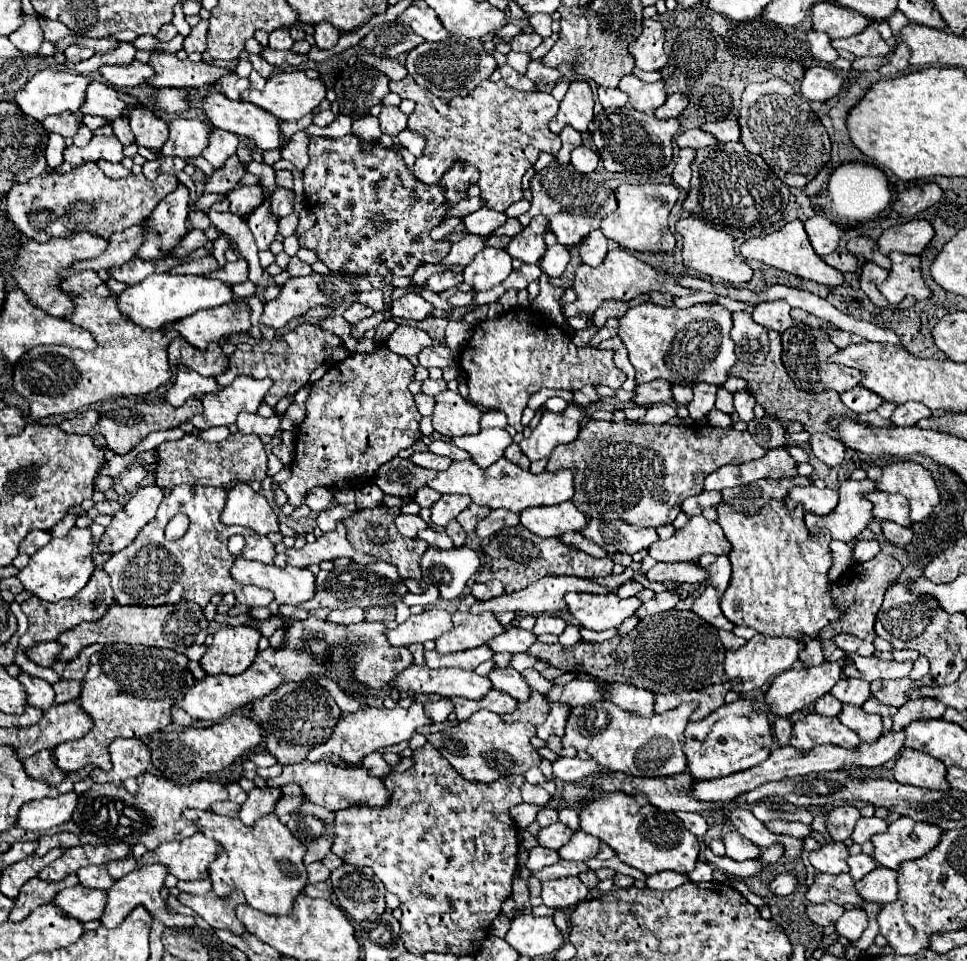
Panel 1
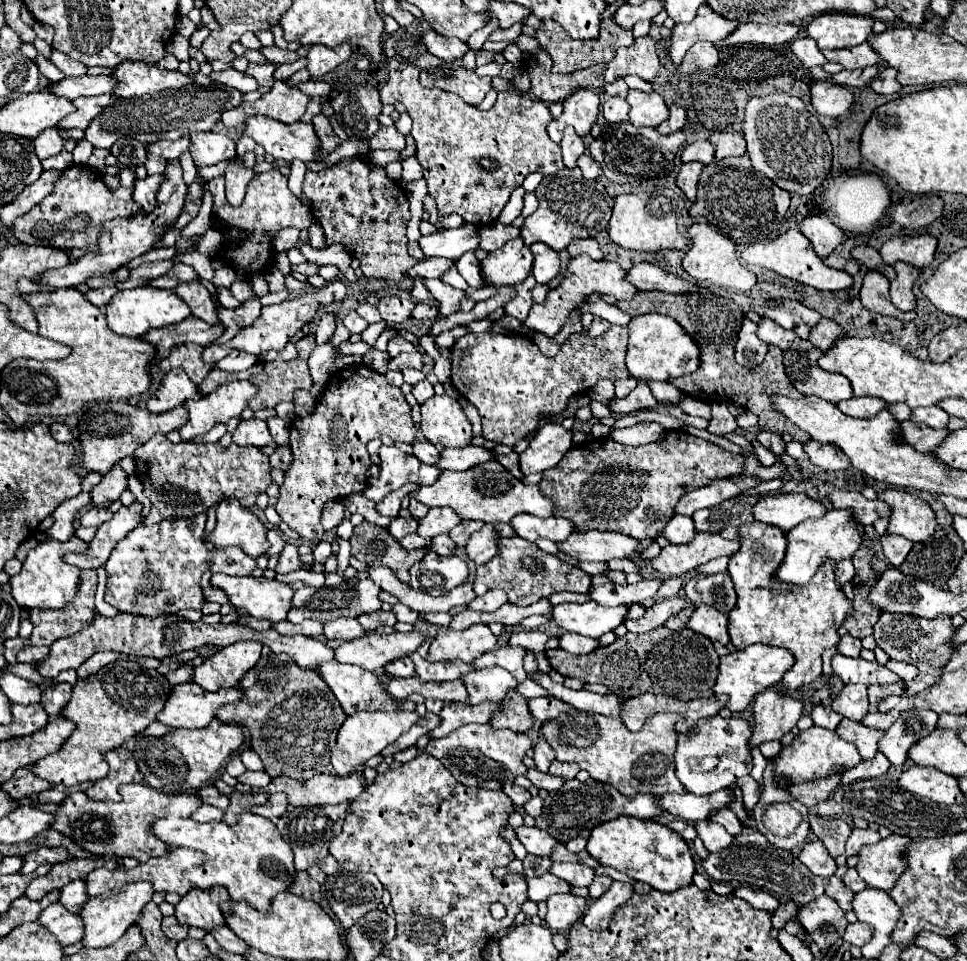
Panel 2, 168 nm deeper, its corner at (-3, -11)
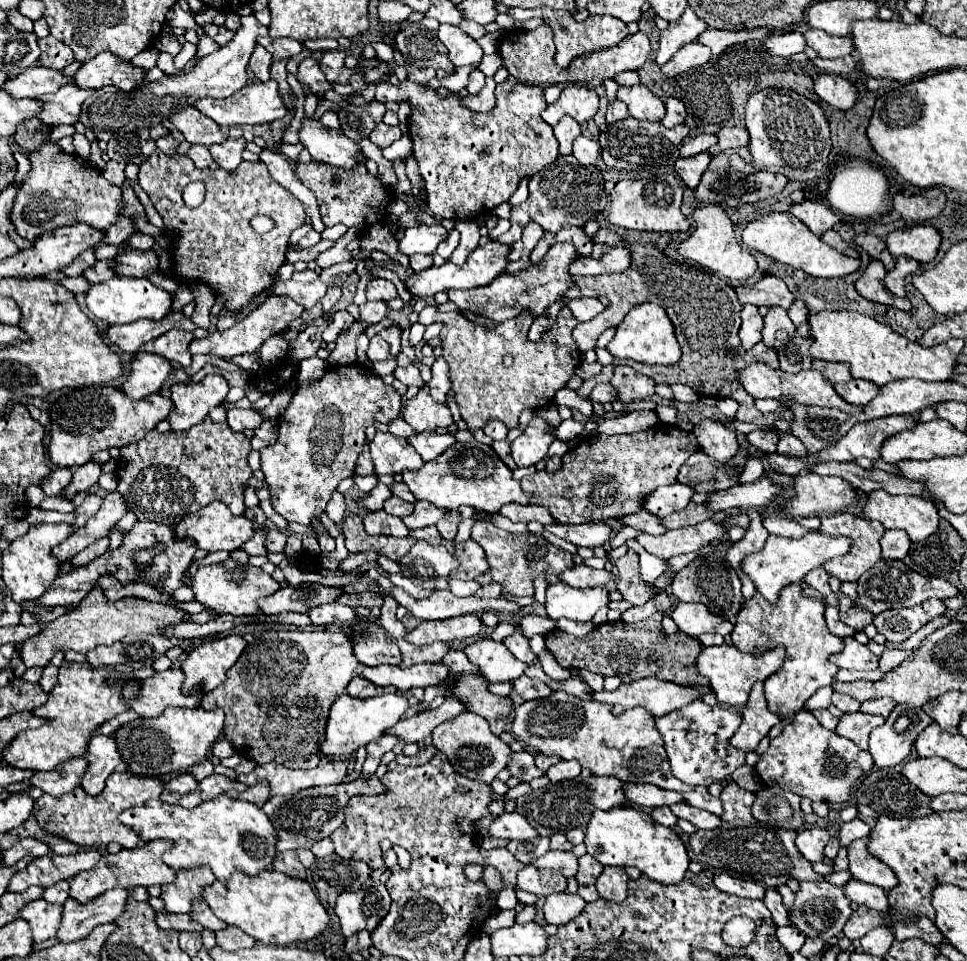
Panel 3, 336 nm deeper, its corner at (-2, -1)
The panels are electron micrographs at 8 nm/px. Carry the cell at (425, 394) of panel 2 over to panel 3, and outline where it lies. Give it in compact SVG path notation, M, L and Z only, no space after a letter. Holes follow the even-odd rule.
M407 365L407 367L395 367L393 371L393 377L399 379L401 383L405 385L417 385L417 387L423 387L423 379L421 379L421 373L415 365Z

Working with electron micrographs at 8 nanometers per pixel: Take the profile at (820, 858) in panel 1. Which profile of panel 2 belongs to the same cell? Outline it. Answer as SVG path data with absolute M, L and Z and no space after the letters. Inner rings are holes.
M812 841L806 843L798 855L798 859L814 873L820 877L832 877L832 873L836 873L836 861L828 855L828 851L824 849L824 845L820 841Z

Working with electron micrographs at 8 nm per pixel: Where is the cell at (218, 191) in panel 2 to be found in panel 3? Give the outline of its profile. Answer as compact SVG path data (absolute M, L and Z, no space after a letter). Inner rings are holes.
M191 145L185 155L195 163L195 167L209 167L213 163L209 149L203 145Z

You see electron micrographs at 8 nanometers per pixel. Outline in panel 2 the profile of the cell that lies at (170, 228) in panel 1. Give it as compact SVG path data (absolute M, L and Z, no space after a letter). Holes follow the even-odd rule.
M168 161L164 175L166 175L166 181L162 183L162 187L156 195L156 209L152 213L138 211L130 217L112 219L112 221L104 223L102 233L100 233L100 241L98 241L98 247L100 247L98 255L86 251L86 255L70 261L66 267L50 269L48 275L40 277L40 283L54 285L54 287L74 287L78 283L84 283L90 277L108 275L108 273L116 271L118 267L128 265L134 257L142 257L148 251L152 251L162 241L162 237L174 227L174 223L178 221L182 207L184 207L184 201L186 201L186 195L188 195L188 185L182 181L182 167L178 161Z

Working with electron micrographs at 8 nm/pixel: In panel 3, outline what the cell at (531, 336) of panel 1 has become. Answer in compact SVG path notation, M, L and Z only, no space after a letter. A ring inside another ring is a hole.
M427 305L419 313L419 323L425 327L443 323L440 338L443 339L443 355L451 371L449 375L455 401L471 429L483 427L483 423L489 419L499 419L509 429L517 427L517 419L523 409L541 409L551 403L555 393L563 389L573 375L579 363L579 349L571 337L573 327L577 325L573 313L563 307L557 315L555 325L537 343L527 341L532 322L529 311L491 329L469 321L459 311L441 313L435 305Z

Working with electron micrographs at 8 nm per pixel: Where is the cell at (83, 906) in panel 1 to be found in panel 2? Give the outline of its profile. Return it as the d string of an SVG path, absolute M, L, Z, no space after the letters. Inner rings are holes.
M62 903L48 905L40 913L38 923L44 925L50 933L54 933L62 945L78 943L84 935L84 921L78 915L72 915L70 911L64 911Z

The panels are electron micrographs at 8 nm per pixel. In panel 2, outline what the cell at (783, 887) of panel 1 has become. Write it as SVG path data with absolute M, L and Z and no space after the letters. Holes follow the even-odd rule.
M736 887L732 893L734 893L736 897L740 897L740 899L744 899L744 901L748 901L752 907L764 909L764 911L770 911L770 913L774 913L774 911L778 909L778 905L780 905L780 901L778 901L774 895L770 895L770 893L766 893L766 891L760 891L760 889Z

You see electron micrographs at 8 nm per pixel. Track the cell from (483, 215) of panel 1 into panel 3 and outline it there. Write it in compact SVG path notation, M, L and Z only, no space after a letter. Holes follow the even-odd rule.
M435 223L431 227L421 225L421 227L411 227L405 229L401 241L399 241L399 251L403 255L415 255L415 253L433 253L437 245L447 237L447 231Z

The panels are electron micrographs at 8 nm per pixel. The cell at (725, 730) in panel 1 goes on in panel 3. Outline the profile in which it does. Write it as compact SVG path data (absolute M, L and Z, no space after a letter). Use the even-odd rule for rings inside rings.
M703 701L675 709L675 713L655 717L655 725L663 737L671 773L687 785L711 785L727 779L737 767L745 763L745 751L739 751L729 745L731 735L741 725L741 715L735 709L715 705L709 707Z

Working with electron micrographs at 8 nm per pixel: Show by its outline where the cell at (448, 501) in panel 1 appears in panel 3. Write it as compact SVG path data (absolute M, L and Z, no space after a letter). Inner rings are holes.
M415 501L415 511L411 515L403 517L403 523L409 529L427 527L427 525L435 525L445 513L447 513L445 509L439 509L439 507L431 505L429 501Z

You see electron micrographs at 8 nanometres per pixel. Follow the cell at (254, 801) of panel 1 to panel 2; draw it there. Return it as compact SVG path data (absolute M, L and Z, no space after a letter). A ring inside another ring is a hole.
M232 793L230 795L230 807L224 811L224 821L228 825L236 825L236 819L240 819L242 813L248 813L252 811L252 807L256 805L264 805L268 799L268 795L264 793L250 793L250 795L244 795L244 793Z

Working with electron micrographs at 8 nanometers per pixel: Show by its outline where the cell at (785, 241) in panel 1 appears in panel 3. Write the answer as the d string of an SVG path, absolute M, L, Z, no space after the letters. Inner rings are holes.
M773 211L773 213L759 215L745 227L743 243L755 251L761 251L761 253L765 253L781 263L787 263L795 269L801 269L813 277L845 277L859 269L859 259L847 257L847 255L839 253L837 249L833 249L831 245L827 245L821 237L815 237L815 233L811 233L807 229L807 225L791 213Z

